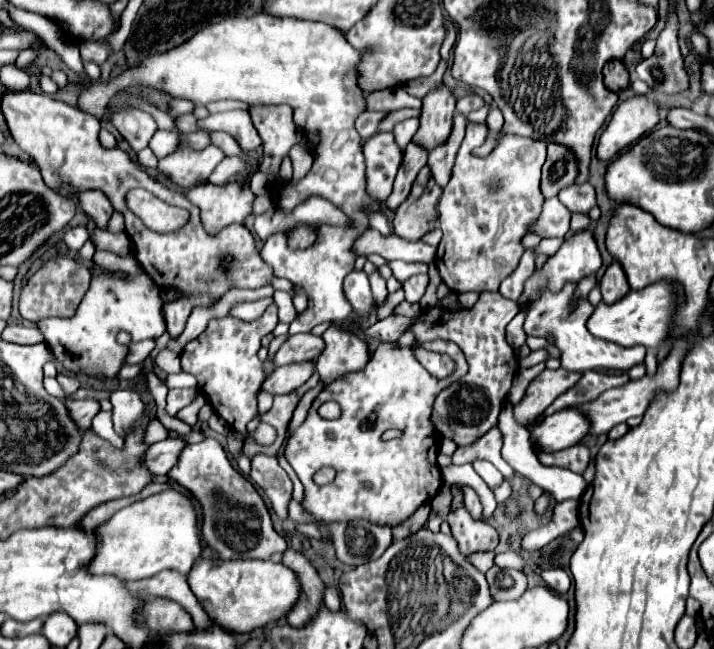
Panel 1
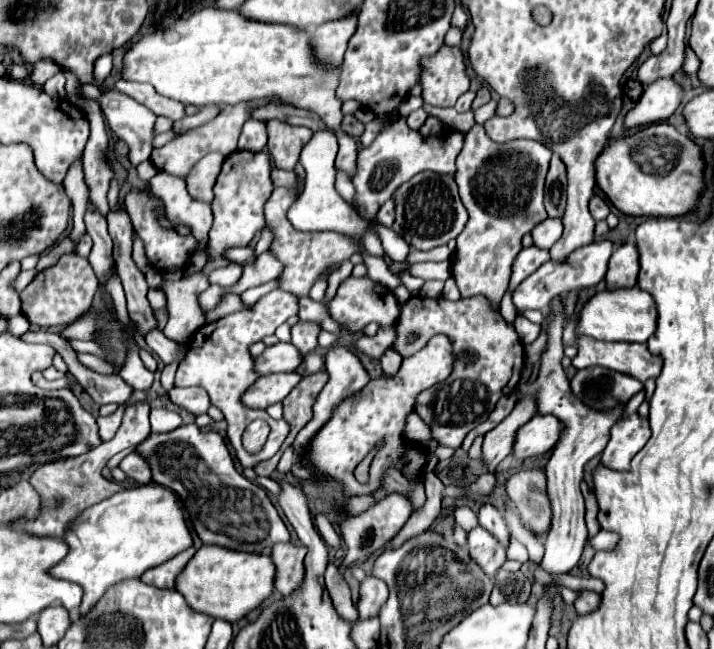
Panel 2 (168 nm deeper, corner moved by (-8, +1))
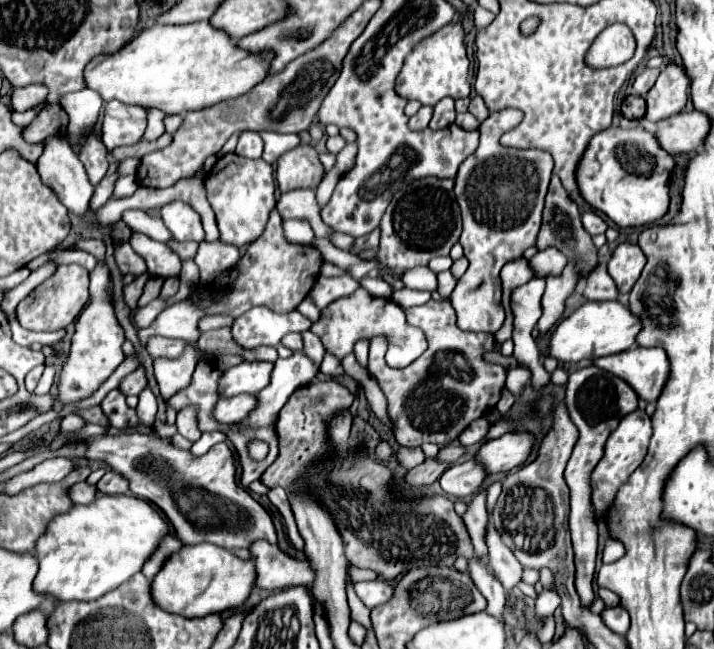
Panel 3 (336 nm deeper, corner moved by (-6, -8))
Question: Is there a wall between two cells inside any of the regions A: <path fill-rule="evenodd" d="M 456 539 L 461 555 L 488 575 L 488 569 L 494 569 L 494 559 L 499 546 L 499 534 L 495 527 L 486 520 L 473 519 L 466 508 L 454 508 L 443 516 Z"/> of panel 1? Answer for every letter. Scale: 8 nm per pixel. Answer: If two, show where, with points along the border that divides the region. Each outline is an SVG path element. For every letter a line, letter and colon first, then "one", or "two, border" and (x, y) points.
A: two, border (495, 551), (472, 553), (466, 557)

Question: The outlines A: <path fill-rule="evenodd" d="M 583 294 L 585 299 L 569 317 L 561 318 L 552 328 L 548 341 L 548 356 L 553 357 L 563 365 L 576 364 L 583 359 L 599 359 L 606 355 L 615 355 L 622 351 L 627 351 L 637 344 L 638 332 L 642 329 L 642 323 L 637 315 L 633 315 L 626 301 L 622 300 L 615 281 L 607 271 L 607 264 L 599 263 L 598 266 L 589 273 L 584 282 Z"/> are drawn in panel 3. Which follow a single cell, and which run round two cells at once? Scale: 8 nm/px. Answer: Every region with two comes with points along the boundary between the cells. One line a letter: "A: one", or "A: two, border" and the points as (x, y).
A: two, border (620, 299), (602, 300), (585, 300)

